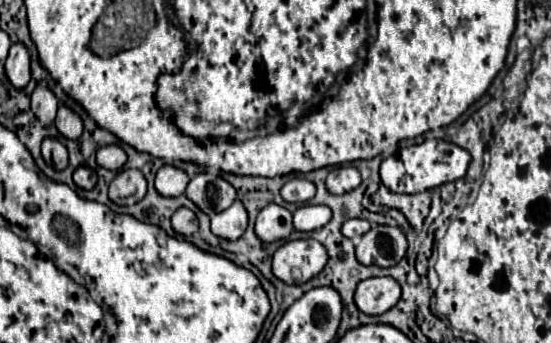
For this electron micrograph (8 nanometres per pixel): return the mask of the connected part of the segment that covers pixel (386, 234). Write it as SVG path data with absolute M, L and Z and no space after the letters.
M372 225L372 229L360 237L356 257L362 265L392 267L406 255L406 249L406 235L400 227Z

